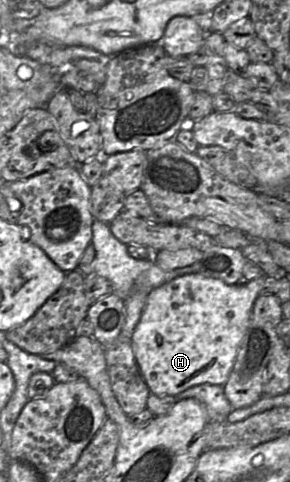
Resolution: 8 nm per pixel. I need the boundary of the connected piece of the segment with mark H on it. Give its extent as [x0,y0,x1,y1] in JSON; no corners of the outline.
[131,273,264,396]

